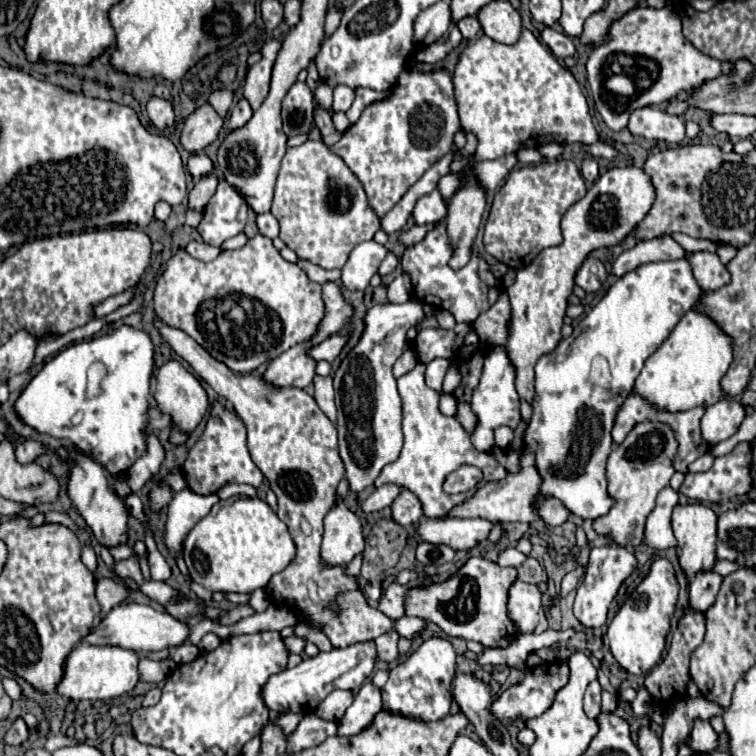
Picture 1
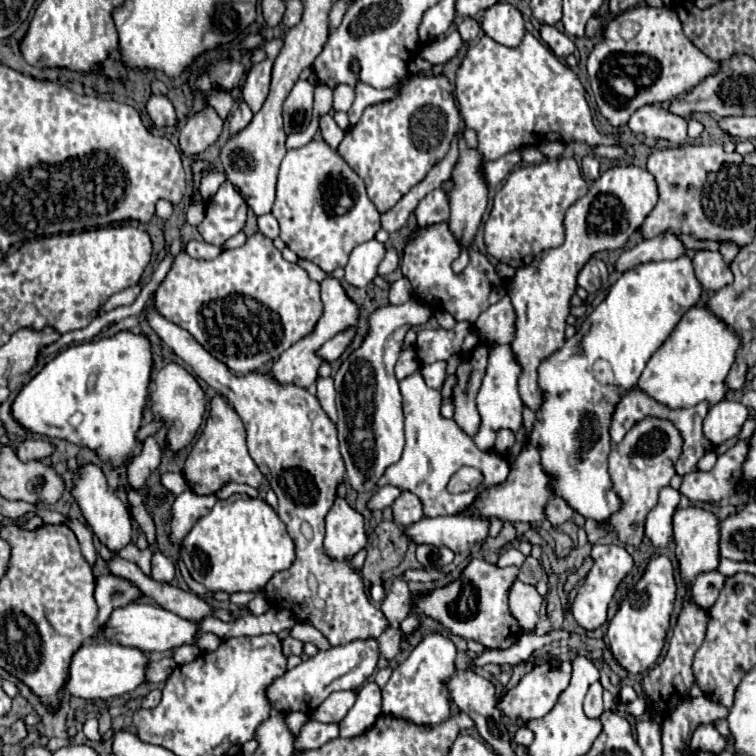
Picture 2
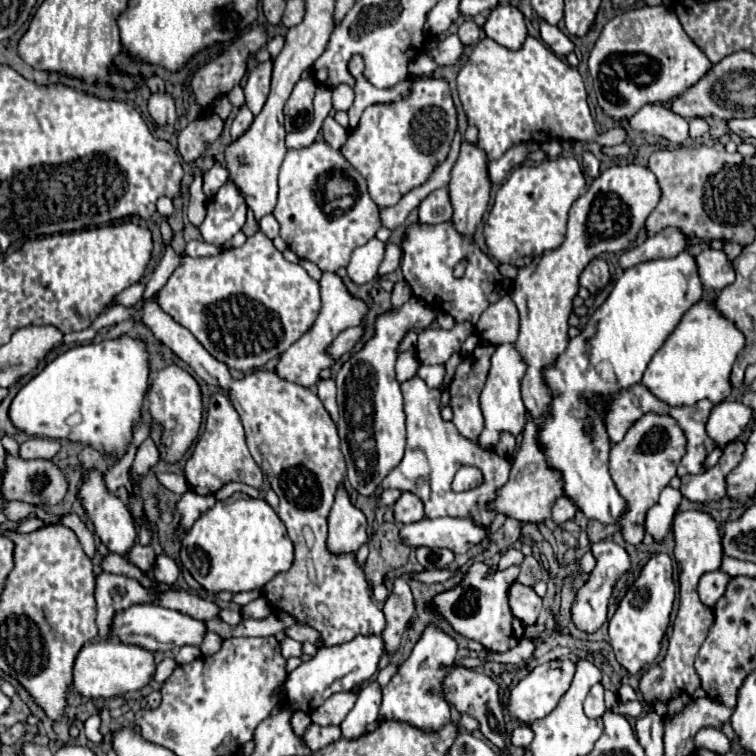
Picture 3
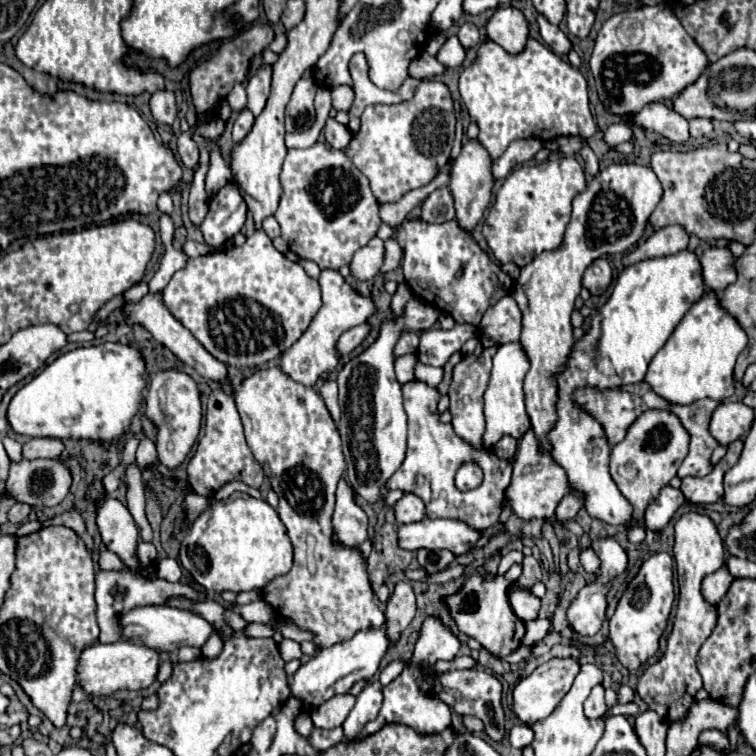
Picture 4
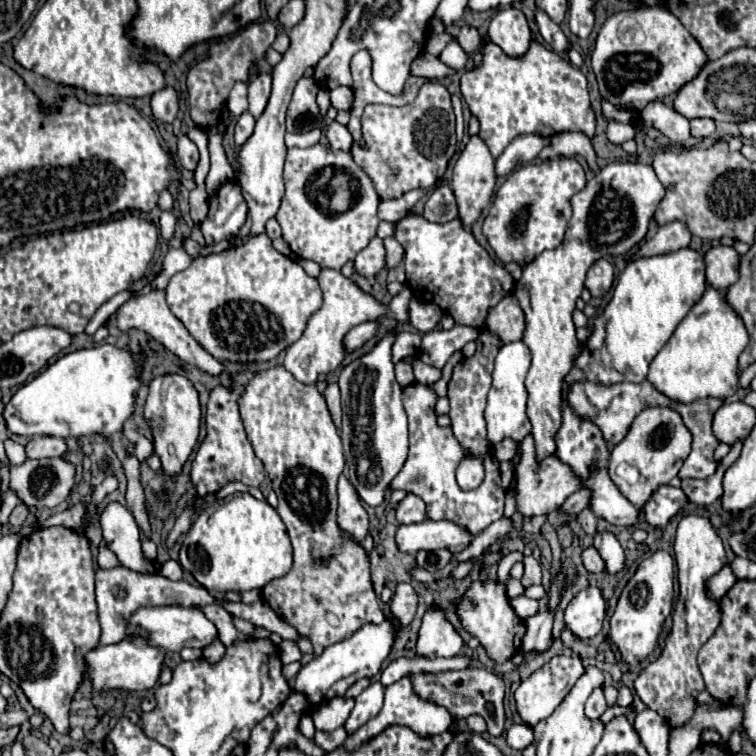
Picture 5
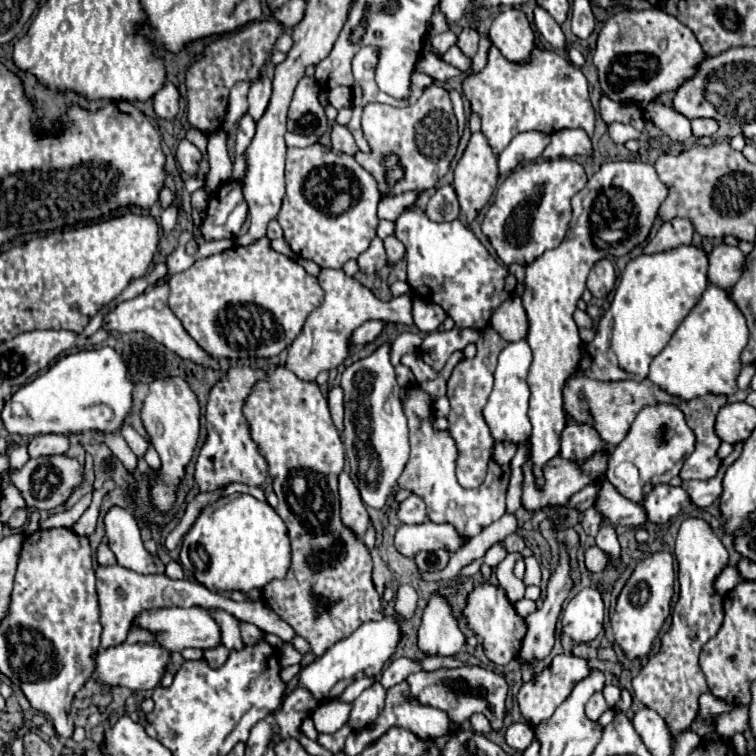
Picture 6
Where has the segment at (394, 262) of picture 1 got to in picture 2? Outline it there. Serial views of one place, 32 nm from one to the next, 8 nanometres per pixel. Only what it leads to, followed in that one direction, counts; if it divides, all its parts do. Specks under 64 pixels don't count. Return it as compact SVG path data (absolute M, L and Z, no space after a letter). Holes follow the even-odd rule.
M388 248L388 250L386 250L384 260L382 260L380 268L378 268L378 274L380 274L380 276L386 276L386 274L394 272L394 270L398 268L398 262L400 262L400 258L398 258L396 250L394 250L394 248Z

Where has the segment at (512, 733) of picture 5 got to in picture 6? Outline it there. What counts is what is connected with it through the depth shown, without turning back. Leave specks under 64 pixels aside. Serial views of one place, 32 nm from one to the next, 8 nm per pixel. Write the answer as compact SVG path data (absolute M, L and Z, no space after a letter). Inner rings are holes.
M520 722L520 724L512 724L508 730L506 730L506 742L510 748L514 750L526 750L534 740L534 730L530 724L526 722Z

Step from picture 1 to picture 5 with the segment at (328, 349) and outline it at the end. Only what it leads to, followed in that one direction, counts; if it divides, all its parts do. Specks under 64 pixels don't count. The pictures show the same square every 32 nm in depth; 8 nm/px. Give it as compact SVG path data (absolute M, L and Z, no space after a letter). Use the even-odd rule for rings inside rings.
M364 322L364 324L356 326L356 328L352 328L348 332L348 336L344 336L344 352L348 354L348 352L360 348L366 340L370 340L374 336L374 332L376 332L376 324L374 322Z

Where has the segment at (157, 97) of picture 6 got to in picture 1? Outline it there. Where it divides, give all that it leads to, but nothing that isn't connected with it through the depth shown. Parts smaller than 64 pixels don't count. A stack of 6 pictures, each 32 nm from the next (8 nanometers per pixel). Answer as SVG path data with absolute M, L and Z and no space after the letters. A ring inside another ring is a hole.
M152 96L148 106L148 118L150 122L158 128L158 130L166 130L166 128L172 128L174 126L174 110L172 110L172 104L162 100L162 98L156 98Z

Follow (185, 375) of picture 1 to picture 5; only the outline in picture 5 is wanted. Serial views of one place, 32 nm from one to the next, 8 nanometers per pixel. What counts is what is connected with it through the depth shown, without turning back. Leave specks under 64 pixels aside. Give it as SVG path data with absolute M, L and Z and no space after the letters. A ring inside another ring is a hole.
M164 374L156 376L150 382L150 394L146 398L144 416L152 426L154 432L154 448L158 458L162 460L162 466L168 474L178 474L186 462L186 458L192 454L192 448L198 440L200 430L200 402L198 392L194 384L182 376L182 374Z

